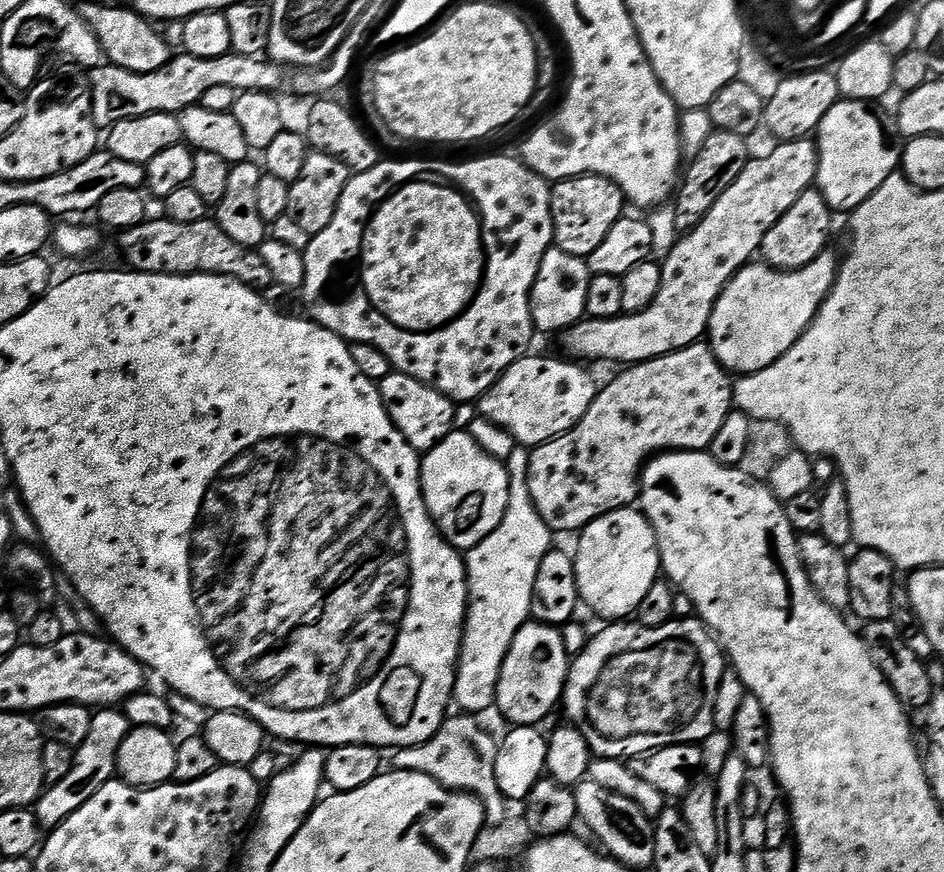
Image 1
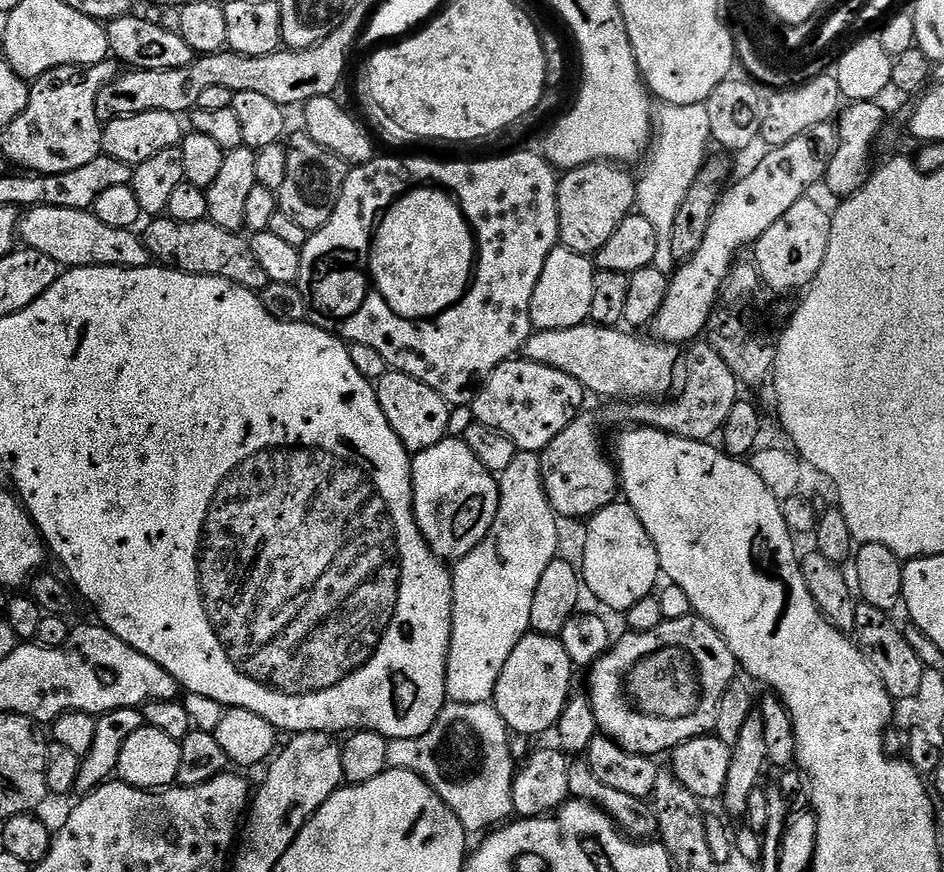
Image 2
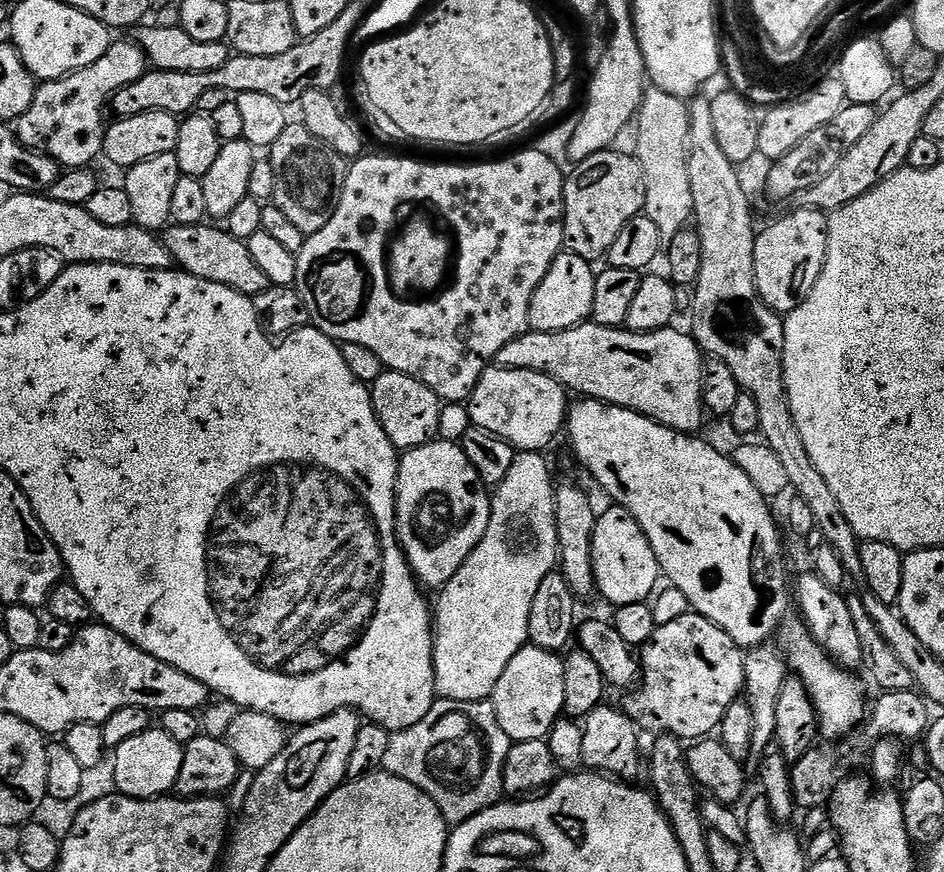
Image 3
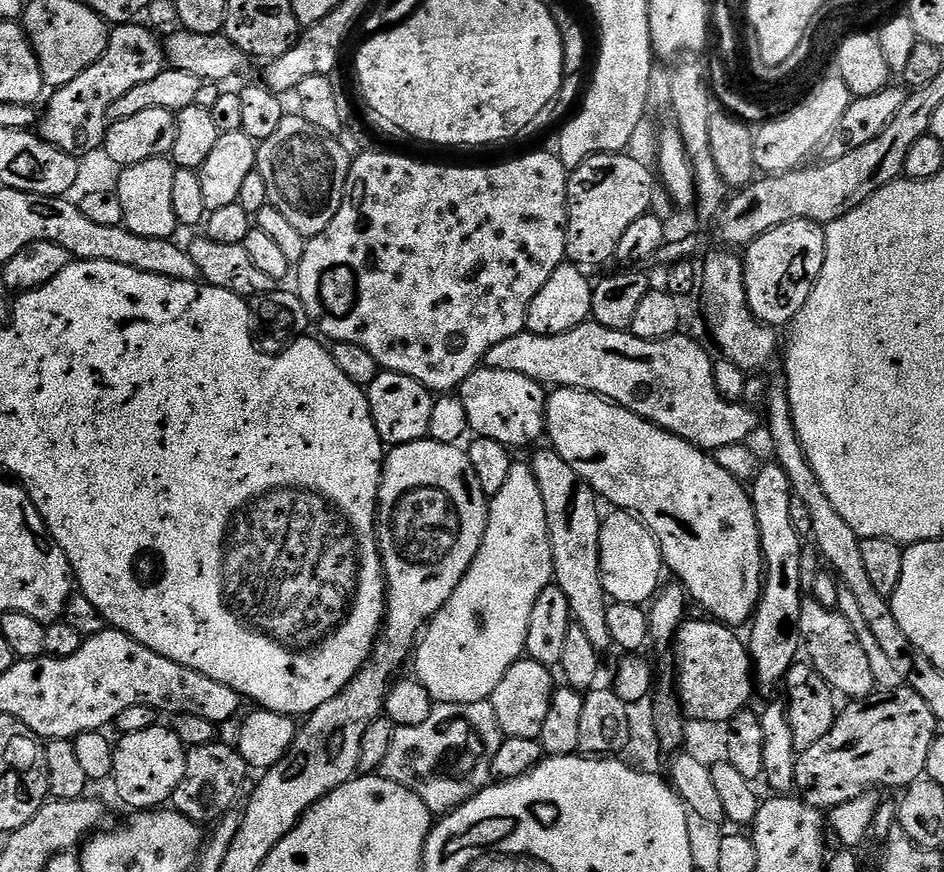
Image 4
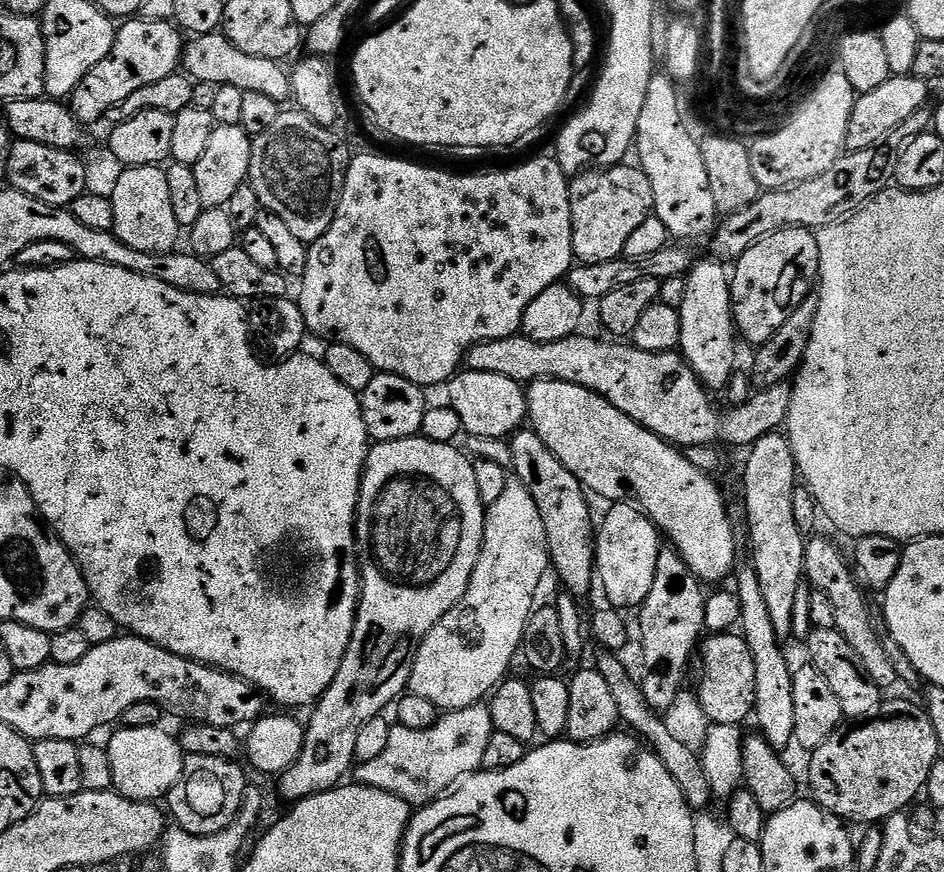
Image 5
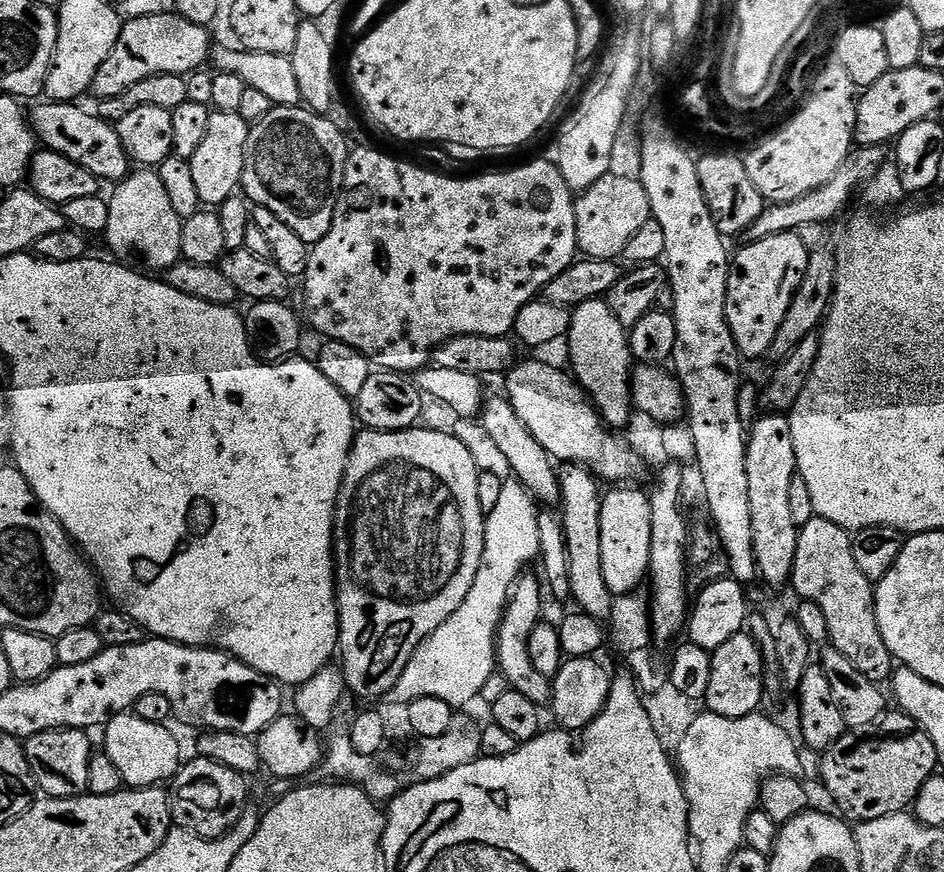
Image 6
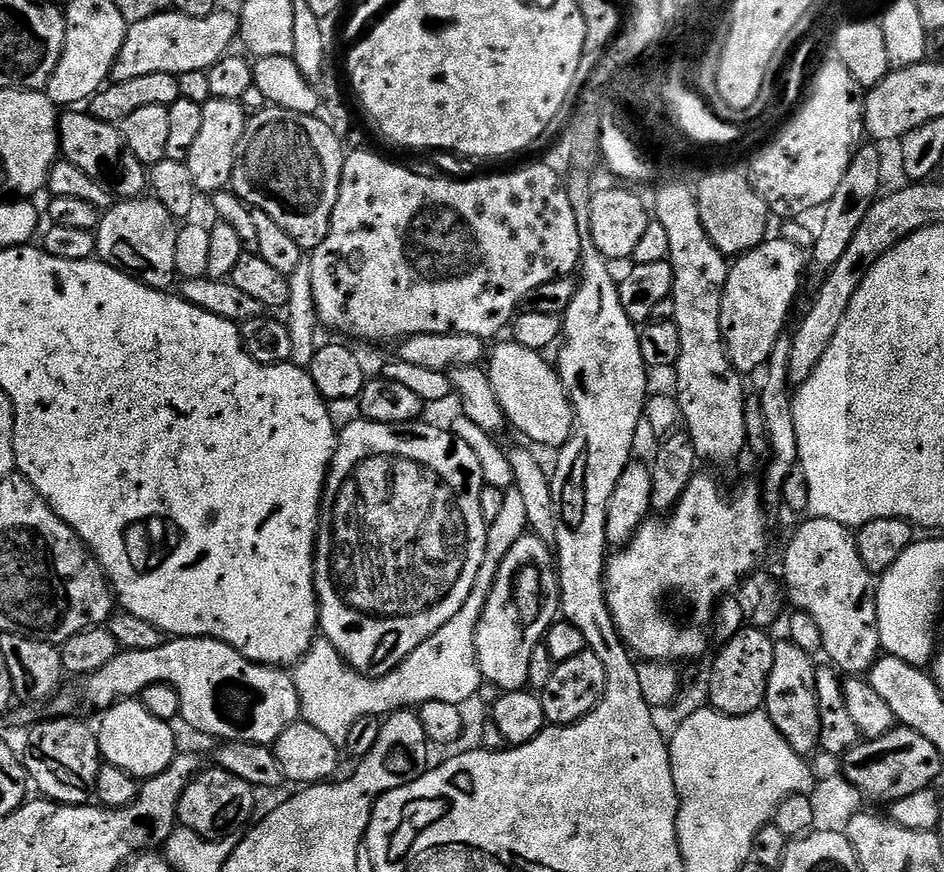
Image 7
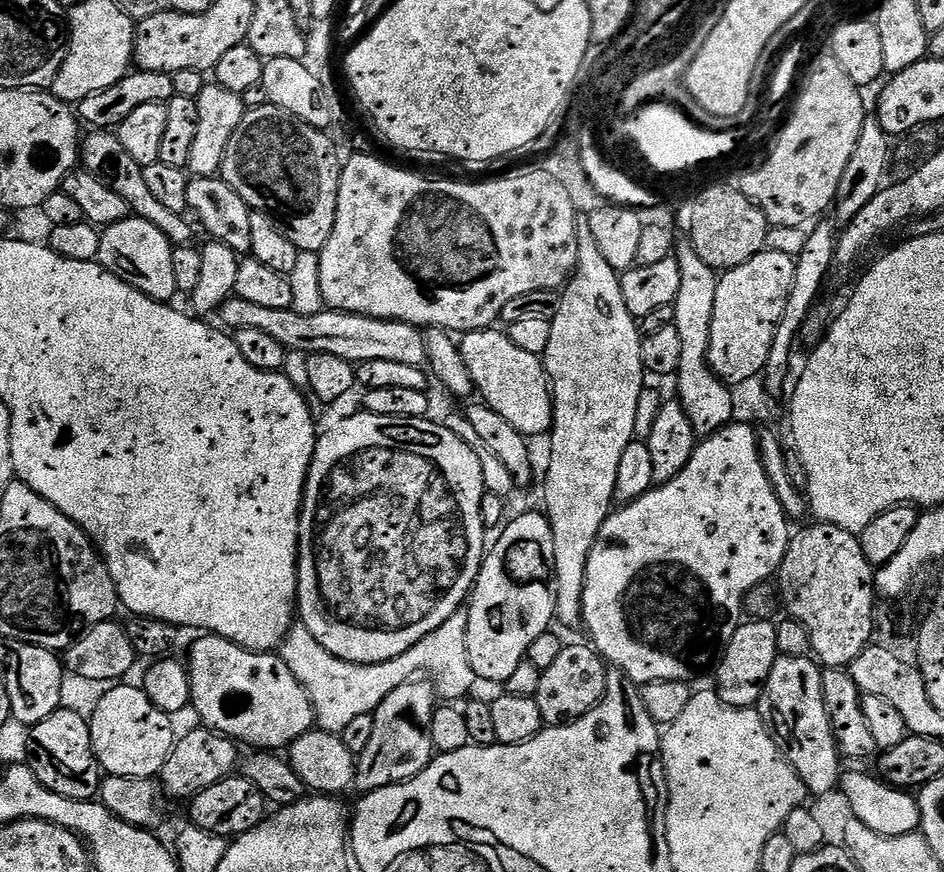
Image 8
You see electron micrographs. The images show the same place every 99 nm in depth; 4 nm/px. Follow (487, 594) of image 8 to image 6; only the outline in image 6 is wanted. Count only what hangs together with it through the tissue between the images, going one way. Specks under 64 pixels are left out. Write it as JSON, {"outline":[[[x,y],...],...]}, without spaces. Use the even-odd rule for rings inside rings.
{"outline":[[[521,578],[512,588],[512,594],[508,597],[508,607],[504,609],[504,617],[500,623],[500,629],[496,635],[496,663],[499,675],[504,675],[504,680],[509,689],[522,698],[534,702],[538,706],[548,706],[552,702],[552,682],[546,674],[538,674],[534,670],[534,662],[530,662],[530,650],[528,639],[534,632],[534,626],[541,623],[540,611],[544,608],[544,600],[540,597],[542,584],[539,579],[528,580]]]}

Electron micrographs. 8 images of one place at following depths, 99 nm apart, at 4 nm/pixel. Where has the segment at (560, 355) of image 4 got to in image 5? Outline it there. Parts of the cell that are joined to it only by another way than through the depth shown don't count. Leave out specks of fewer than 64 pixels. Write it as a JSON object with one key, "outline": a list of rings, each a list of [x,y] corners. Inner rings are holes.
{"outline":[[[523,334],[487,340],[468,349],[466,368],[482,374],[506,374],[506,378],[514,378],[525,386],[533,380],[574,382],[604,396],[622,414],[681,450],[703,444],[750,446],[758,438],[785,427],[792,397],[791,383],[753,391],[745,404],[725,407],[723,412],[712,404],[713,397],[679,351],[647,352],[628,342],[595,340],[584,335],[567,336],[558,342],[534,342]]]}

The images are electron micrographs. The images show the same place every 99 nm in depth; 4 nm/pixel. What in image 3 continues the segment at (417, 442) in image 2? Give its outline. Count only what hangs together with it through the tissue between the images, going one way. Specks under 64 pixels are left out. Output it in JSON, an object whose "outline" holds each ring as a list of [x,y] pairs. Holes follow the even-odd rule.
{"outline":[[[385,370],[373,384],[370,385],[372,405],[376,411],[382,430],[386,430],[386,438],[390,438],[397,450],[417,448],[423,444],[431,444],[437,439],[440,428],[440,407],[442,401],[418,378],[410,378],[401,372]]]}

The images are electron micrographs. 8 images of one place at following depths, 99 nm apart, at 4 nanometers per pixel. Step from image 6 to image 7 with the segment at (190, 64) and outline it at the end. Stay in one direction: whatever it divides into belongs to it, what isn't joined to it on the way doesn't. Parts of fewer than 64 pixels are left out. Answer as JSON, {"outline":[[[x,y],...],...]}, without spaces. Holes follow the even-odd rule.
{"outline":[[[169,10],[154,18],[146,18],[146,22],[130,24],[122,42],[122,50],[118,50],[118,58],[112,67],[111,79],[115,82],[130,82],[130,78],[143,78],[146,74],[170,74],[180,77],[182,74],[190,74],[190,70],[207,72],[222,57],[229,55],[231,48],[228,47],[237,43],[239,30],[239,19],[233,13],[231,16],[223,10],[214,11],[206,18],[190,18],[181,12]]]}

